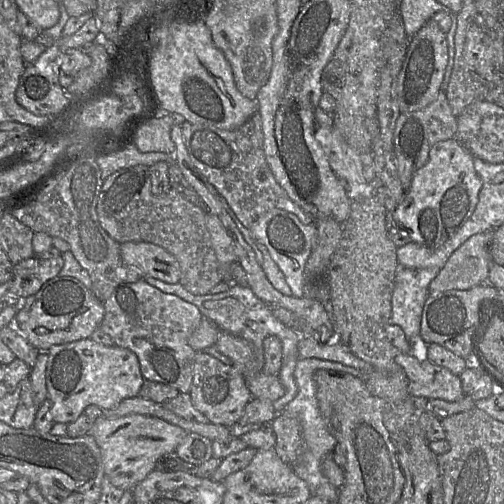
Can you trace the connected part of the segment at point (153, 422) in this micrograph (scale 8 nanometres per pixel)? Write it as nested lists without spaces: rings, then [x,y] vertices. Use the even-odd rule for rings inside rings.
[[[130,414],[117,419],[108,419],[101,415],[94,422],[89,434],[100,448],[105,476],[112,485],[126,491],[132,490],[154,471],[161,456],[175,452],[188,433],[157,417]]]

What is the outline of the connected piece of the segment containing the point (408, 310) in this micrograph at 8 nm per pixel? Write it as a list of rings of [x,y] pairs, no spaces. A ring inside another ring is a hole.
[[[399,267],[395,274],[390,323],[400,326],[409,341],[415,341],[420,336],[422,310],[429,295],[429,284],[439,270],[434,267]]]

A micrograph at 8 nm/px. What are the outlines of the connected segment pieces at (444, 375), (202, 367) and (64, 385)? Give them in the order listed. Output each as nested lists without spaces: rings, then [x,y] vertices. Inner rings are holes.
[[[397,353],[395,362],[401,366],[408,378],[408,392],[413,397],[426,399],[442,399],[454,402],[464,397],[459,375],[453,374],[449,369],[436,365],[428,359],[420,361],[410,354]]]
[[[196,351],[193,363],[192,384],[189,391],[194,407],[209,422],[231,426],[239,421],[253,395],[245,379],[234,365],[227,365],[204,351]]]
[[[85,338],[53,345],[46,353],[45,384],[55,423],[74,422],[89,405],[102,410],[116,408],[124,399],[137,396],[145,381],[136,354],[127,348],[105,346]]]

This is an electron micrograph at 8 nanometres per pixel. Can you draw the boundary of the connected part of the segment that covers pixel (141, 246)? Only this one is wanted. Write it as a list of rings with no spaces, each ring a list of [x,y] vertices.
[[[145,241],[120,243],[124,264],[134,267],[142,276],[151,276],[169,284],[178,283],[181,270],[177,259],[161,246]]]

